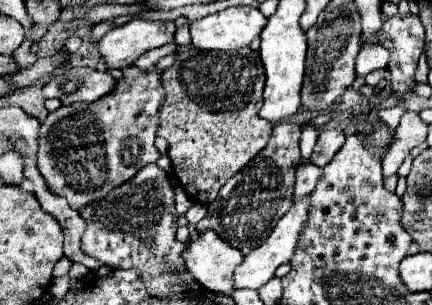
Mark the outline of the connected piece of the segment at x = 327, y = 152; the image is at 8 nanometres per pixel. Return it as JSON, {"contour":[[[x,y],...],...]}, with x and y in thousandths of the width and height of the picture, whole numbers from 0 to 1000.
{"contour":[[[766,423],[766,430],[738,436],[738,456],[734,456],[725,508],[720,508],[720,534],[734,548],[752,548],[771,521],[771,508],[794,482],[794,469],[799,469],[799,443],[789,423]]]}

